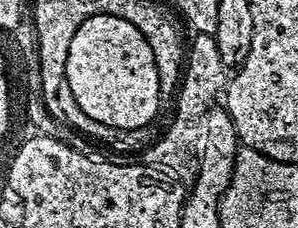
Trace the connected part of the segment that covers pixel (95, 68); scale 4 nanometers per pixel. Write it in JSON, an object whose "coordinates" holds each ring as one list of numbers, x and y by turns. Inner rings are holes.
{"coordinates":[[97,16,83,22,80,29,73,35,73,42,69,45,66,82,77,100,77,106,81,106,81,110,85,110,85,114,89,114,89,118,104,123,105,126,121,130,133,130,135,127,144,127,152,123,156,119,155,115,159,112,159,76,161,77,161,69,155,64,153,50,150,49,150,42,143,36,140,25,131,25,129,20,125,18]]}

